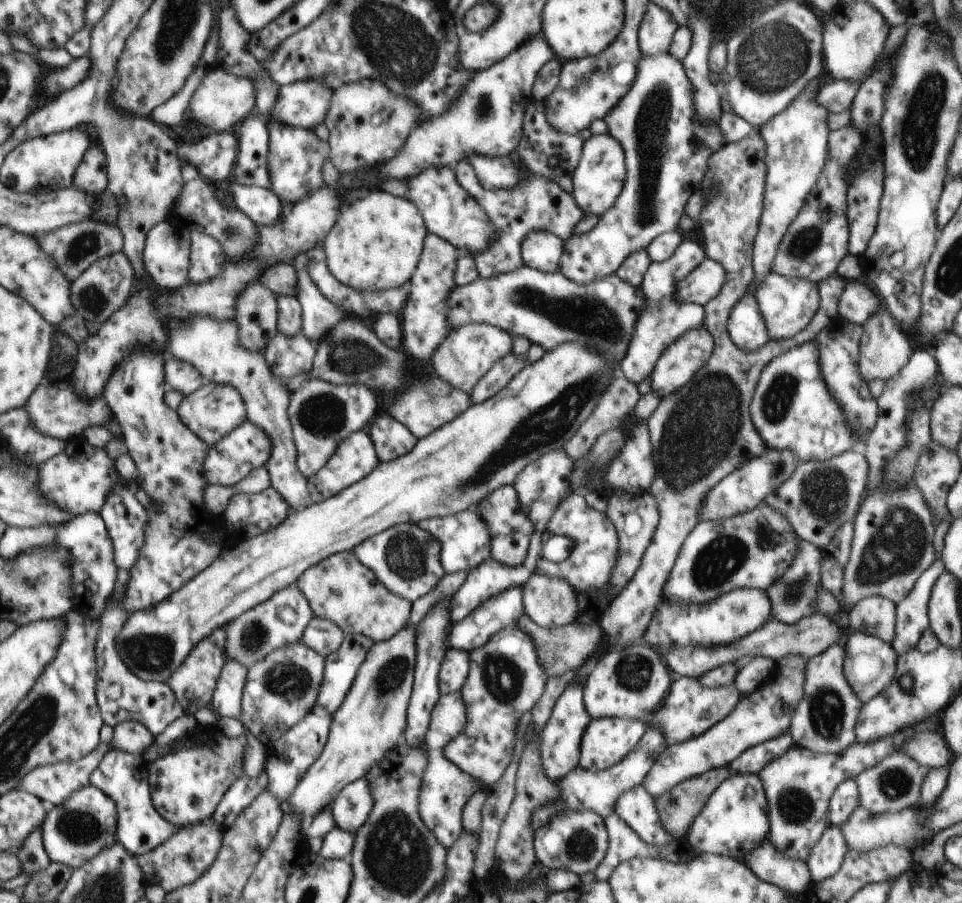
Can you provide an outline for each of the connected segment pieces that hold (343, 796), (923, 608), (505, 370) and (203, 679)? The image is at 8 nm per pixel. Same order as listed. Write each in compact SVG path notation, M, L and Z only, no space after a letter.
M365 777L347 785L330 806L336 826L355 834L369 820L373 808L371 783Z
M937 558L916 580L911 592L896 604L895 640L892 646L897 654L916 650L922 634L929 628L928 602L942 572L945 572L944 564Z
M510 352L505 358L497 361L486 375L478 382L470 394L472 404L481 404L501 392L514 376L518 375L528 364L525 355L517 356Z
M224 630L212 632L208 638L197 643L181 667L170 676L168 684L184 712L195 715L200 708L207 707L210 702L213 703L219 675L228 660L226 644L228 644L228 634Z

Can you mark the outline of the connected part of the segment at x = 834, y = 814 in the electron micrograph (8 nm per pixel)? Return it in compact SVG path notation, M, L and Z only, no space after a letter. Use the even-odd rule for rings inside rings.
M854 779L838 786L829 803L829 822L832 826L845 824L860 805L859 791Z

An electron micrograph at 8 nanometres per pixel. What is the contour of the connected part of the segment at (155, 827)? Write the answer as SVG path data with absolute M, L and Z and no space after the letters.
M119 749L108 751L94 770L90 784L112 797L117 804L117 841L134 855L144 855L162 845L178 827L163 820L153 806L148 766L142 754L129 754Z

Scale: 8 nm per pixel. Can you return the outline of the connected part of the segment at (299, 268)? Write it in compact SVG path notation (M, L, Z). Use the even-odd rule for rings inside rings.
M298 253L291 263L296 276L295 298L301 307L301 328L315 344L343 320L346 312L329 302L314 285L308 275L309 259L306 253Z

